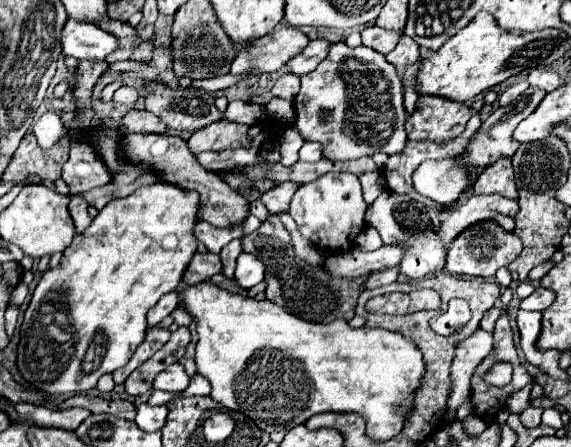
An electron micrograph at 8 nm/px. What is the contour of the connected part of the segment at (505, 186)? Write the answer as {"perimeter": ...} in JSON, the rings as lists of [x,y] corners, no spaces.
{"perimeter":[[[510,159],[496,161],[488,169],[484,169],[476,183],[474,183],[474,193],[476,195],[486,195],[486,193],[498,193],[508,199],[518,199],[518,191],[514,185],[514,173],[512,173],[512,163]]]}

